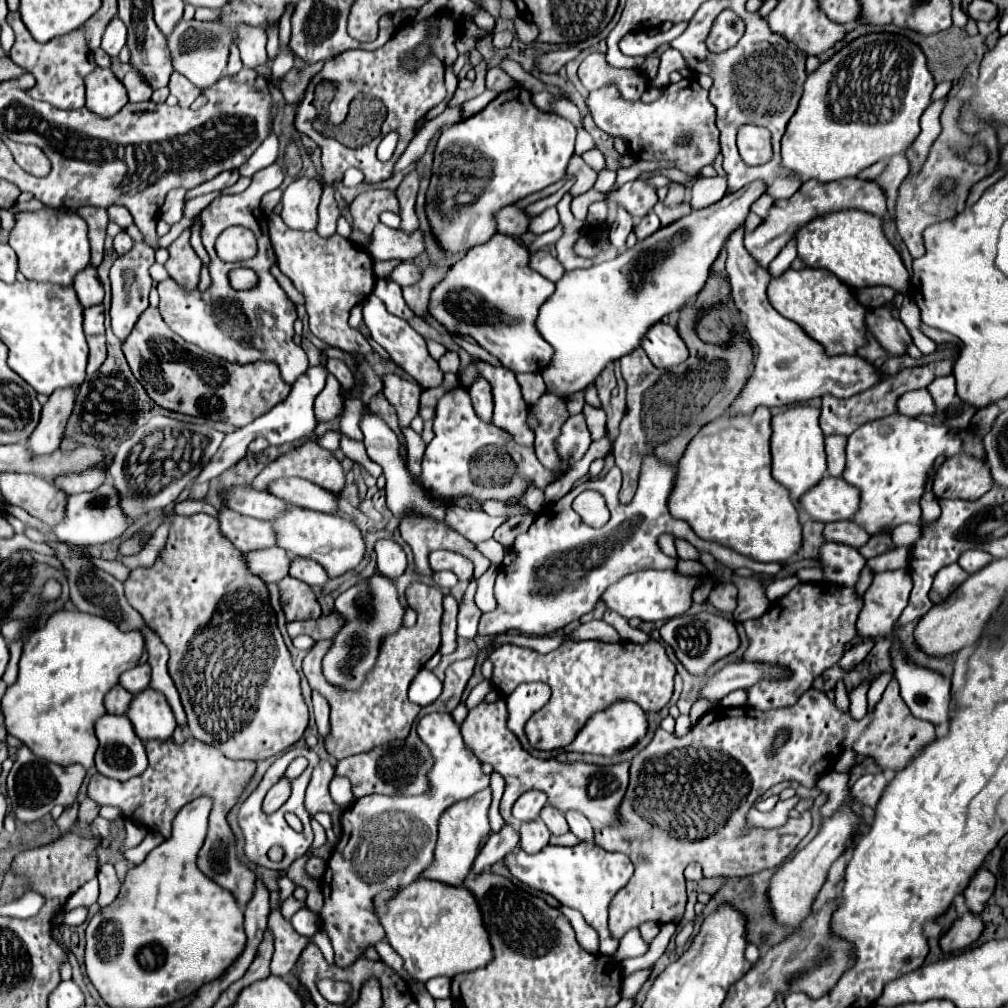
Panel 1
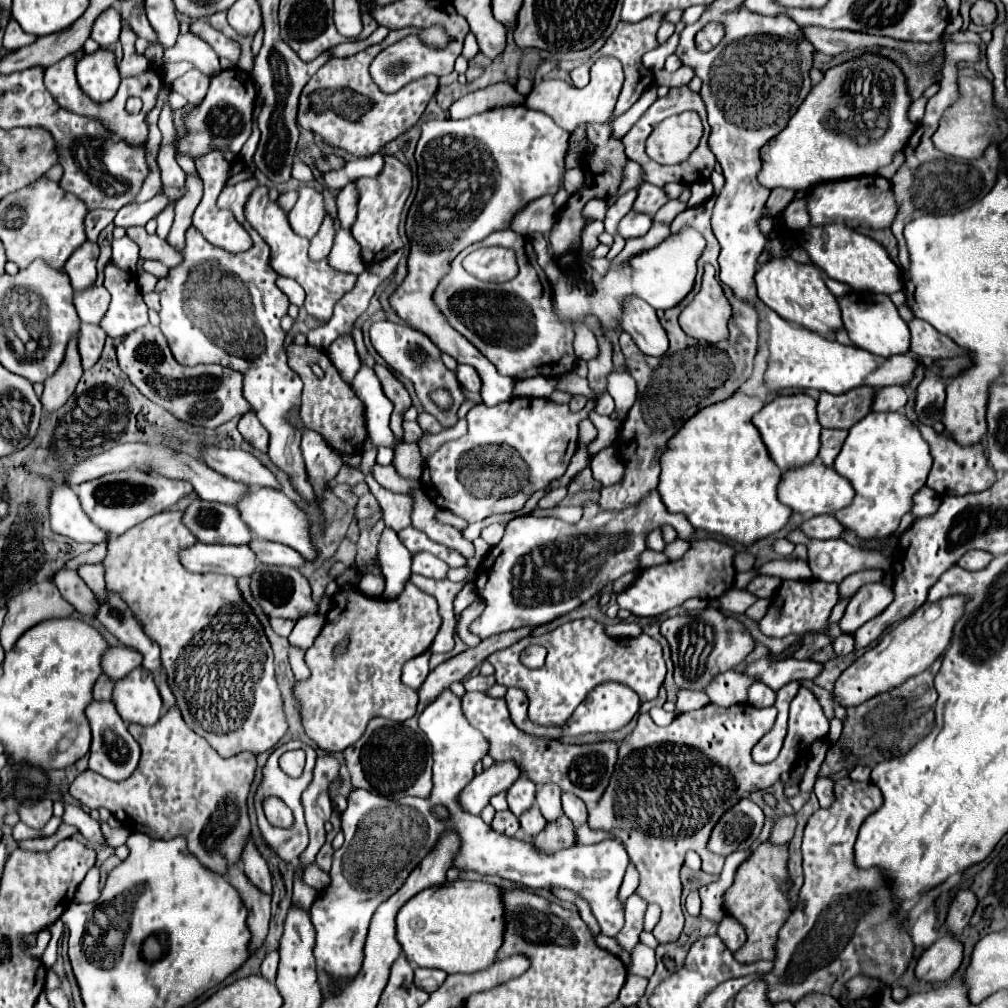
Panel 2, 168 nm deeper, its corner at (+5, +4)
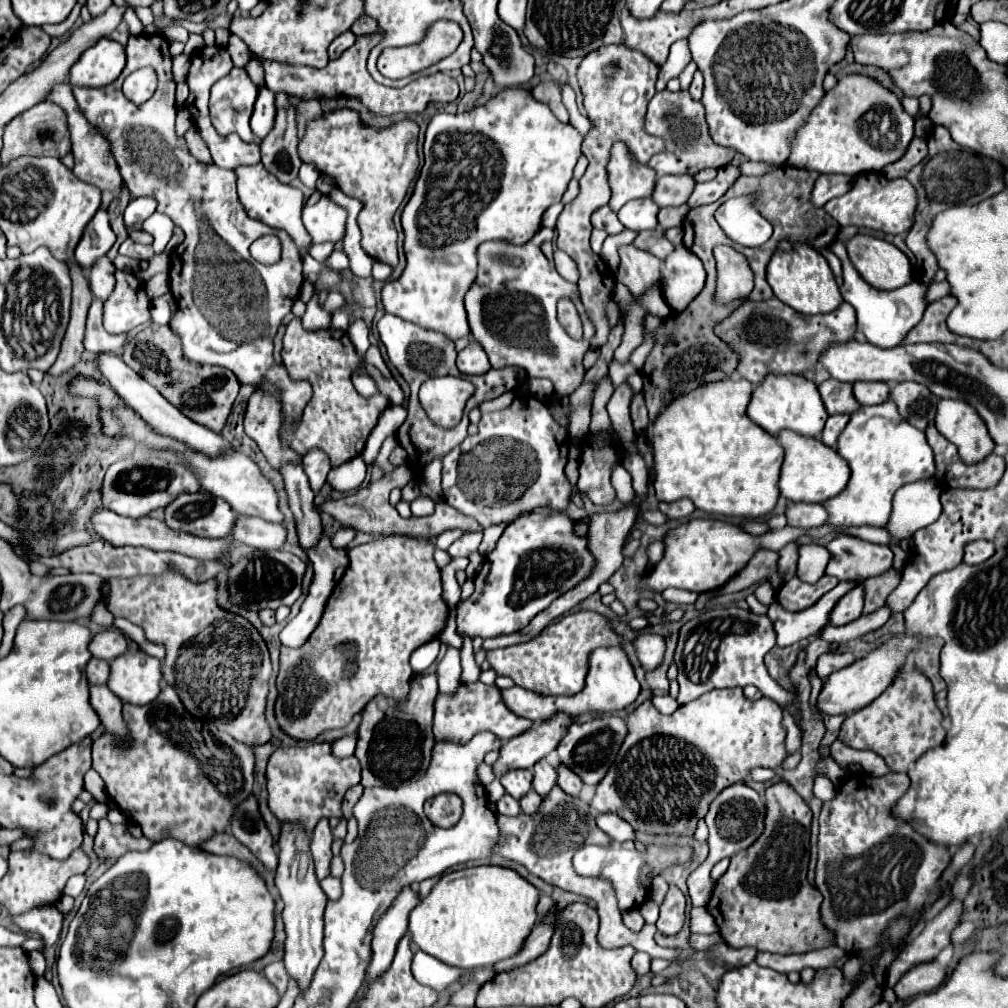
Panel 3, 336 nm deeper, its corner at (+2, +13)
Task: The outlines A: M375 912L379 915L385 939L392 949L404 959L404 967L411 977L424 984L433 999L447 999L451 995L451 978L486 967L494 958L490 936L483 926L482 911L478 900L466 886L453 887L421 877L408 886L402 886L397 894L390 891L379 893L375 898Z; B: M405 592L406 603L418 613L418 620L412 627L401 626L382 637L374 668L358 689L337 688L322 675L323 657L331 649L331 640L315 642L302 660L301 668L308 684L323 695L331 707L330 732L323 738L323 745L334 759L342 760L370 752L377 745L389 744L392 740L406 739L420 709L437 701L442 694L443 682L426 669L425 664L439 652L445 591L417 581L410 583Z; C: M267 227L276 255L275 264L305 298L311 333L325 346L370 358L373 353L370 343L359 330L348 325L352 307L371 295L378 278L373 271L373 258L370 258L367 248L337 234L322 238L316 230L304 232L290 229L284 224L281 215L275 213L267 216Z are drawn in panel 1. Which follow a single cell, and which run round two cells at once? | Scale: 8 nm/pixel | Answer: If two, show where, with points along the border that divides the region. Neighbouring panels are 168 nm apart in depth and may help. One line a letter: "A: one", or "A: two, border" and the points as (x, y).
A: two, border (450, 978), (442, 975), (432, 976), (422, 983)
B: two, border (424, 668), (409, 682), (407, 690), (407, 696), (421, 707)
C: one

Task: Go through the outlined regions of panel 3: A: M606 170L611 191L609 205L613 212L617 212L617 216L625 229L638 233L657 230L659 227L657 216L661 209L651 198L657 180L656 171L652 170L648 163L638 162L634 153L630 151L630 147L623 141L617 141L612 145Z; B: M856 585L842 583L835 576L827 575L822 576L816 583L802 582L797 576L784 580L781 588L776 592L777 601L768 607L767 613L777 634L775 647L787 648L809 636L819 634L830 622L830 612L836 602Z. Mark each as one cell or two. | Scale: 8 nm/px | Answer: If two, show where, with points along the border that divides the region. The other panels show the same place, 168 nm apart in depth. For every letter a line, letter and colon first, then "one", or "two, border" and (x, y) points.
A: two, border (650, 197), (630, 199), (618, 212)
B: two, border (838, 581), (813, 604), (798, 611), (789, 611), (777, 601)

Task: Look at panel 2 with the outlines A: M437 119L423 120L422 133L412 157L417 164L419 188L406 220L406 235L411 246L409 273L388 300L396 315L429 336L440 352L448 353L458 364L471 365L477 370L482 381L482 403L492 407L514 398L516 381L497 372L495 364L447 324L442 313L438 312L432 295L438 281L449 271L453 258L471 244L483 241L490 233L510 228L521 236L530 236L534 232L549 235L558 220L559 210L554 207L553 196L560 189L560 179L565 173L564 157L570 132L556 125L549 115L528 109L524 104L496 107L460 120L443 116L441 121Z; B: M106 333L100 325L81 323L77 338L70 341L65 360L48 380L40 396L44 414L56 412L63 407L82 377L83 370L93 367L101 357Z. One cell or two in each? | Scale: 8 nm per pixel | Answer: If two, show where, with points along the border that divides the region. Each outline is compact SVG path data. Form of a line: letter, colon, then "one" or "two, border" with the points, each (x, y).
A: two, border (552, 196), (549, 193), (545, 193), (524, 204), (512, 216), (509, 222), (510, 227)
B: two, border (77, 338), (77, 352), (83, 369)

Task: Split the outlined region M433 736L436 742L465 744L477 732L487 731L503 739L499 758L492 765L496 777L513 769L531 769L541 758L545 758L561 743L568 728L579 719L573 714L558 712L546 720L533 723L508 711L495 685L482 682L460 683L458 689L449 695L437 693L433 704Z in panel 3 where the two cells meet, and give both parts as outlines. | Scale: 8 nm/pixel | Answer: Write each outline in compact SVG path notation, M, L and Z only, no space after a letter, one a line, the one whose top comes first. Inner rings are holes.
M482 682L460 683L458 689L449 695L437 693L433 704L433 736L436 742L465 744L477 732L487 731L505 741L519 736L527 728L533 727L533 722L520 718L508 711L495 685L488 686Z
M558 712L546 720L533 723L519 736L503 741L499 758L492 765L496 777L513 769L531 769L561 743L568 728L579 719L573 714Z

